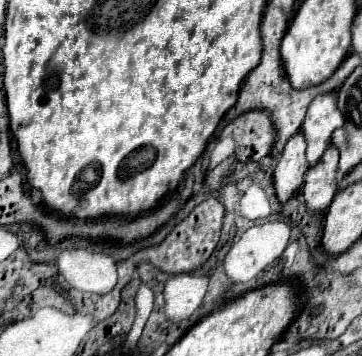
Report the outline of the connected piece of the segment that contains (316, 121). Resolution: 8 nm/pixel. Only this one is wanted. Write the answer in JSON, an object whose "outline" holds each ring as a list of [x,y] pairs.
{"outline":[[[326,93],[318,95],[306,113],[306,119],[302,123],[302,133],[308,143],[308,165],[316,165],[324,151],[330,145],[332,133],[344,125],[344,115],[336,107],[336,95]]]}

